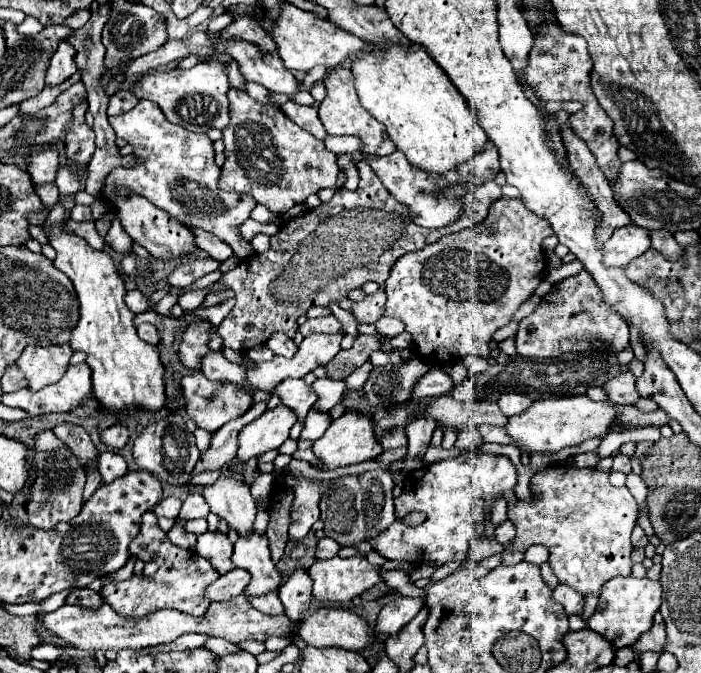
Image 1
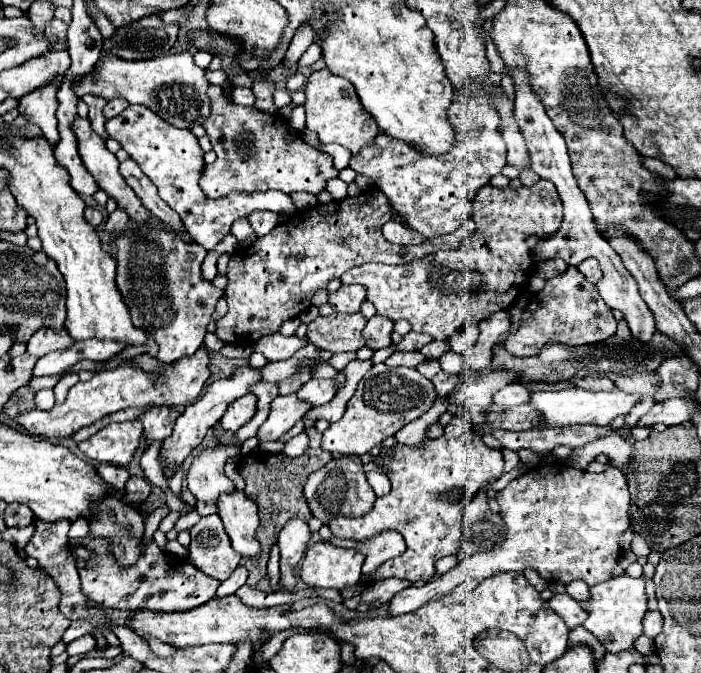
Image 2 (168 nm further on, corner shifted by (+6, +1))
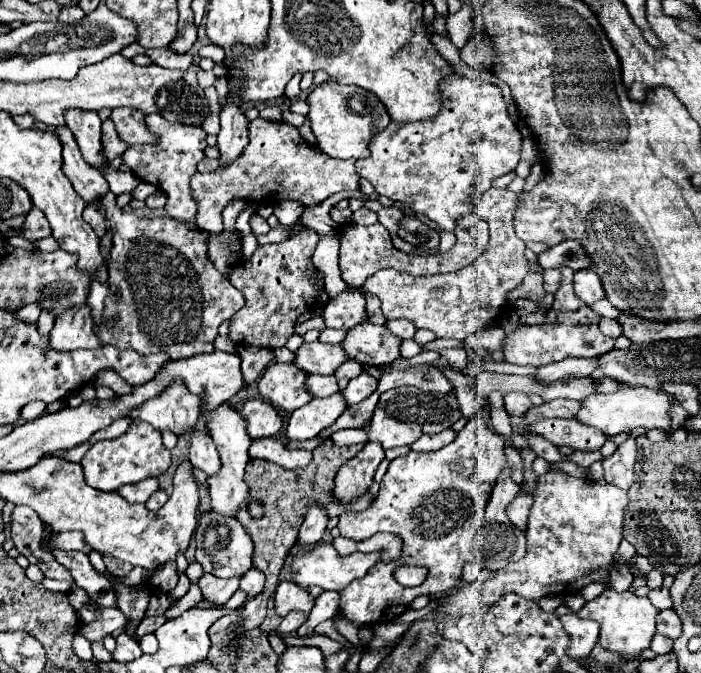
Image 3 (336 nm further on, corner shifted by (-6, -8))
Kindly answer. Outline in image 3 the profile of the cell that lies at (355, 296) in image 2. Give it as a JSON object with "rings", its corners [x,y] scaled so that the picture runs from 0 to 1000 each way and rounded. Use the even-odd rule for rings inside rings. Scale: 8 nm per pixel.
{"rings":[[[491,432],[465,450],[459,471],[465,486],[496,489],[522,474],[522,447],[514,432]]]}

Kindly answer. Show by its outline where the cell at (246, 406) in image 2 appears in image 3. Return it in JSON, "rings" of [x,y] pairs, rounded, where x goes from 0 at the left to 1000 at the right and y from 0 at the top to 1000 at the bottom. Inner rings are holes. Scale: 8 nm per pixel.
{"rings":[[[357,593],[348,599],[345,620],[351,623],[351,643],[357,652],[388,649],[402,637],[402,617],[374,593]]]}

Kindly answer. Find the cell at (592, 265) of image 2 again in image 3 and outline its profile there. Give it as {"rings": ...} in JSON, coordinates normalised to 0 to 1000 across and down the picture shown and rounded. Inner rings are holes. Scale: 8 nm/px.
{"rings":[[[833,400],[825,403],[819,409],[819,426],[822,426],[822,438],[827,438],[827,444],[839,453],[850,450],[853,444],[862,444],[862,426],[856,418],[856,409],[847,400]]]}

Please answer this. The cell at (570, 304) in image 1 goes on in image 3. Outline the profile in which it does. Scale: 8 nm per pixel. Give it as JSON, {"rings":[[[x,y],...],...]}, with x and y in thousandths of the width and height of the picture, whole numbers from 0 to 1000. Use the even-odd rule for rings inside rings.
{"rings":[[[802,403],[802,426],[790,438],[790,453],[779,465],[779,477],[767,483],[750,483],[736,489],[722,501],[722,516],[719,516],[719,533],[733,542],[756,542],[756,545],[770,545],[782,542],[790,536],[802,536],[807,530],[856,530],[876,519],[879,504],[864,501],[856,492],[856,468],[836,456],[827,441],[819,435],[816,423],[816,403]]]}

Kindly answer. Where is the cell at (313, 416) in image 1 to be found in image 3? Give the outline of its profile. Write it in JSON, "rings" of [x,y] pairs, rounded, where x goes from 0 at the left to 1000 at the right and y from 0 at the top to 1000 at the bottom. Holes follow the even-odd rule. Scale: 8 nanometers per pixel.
{"rings":[[[491,637],[491,640],[479,640],[471,652],[476,658],[522,658],[522,640],[519,637]]]}

